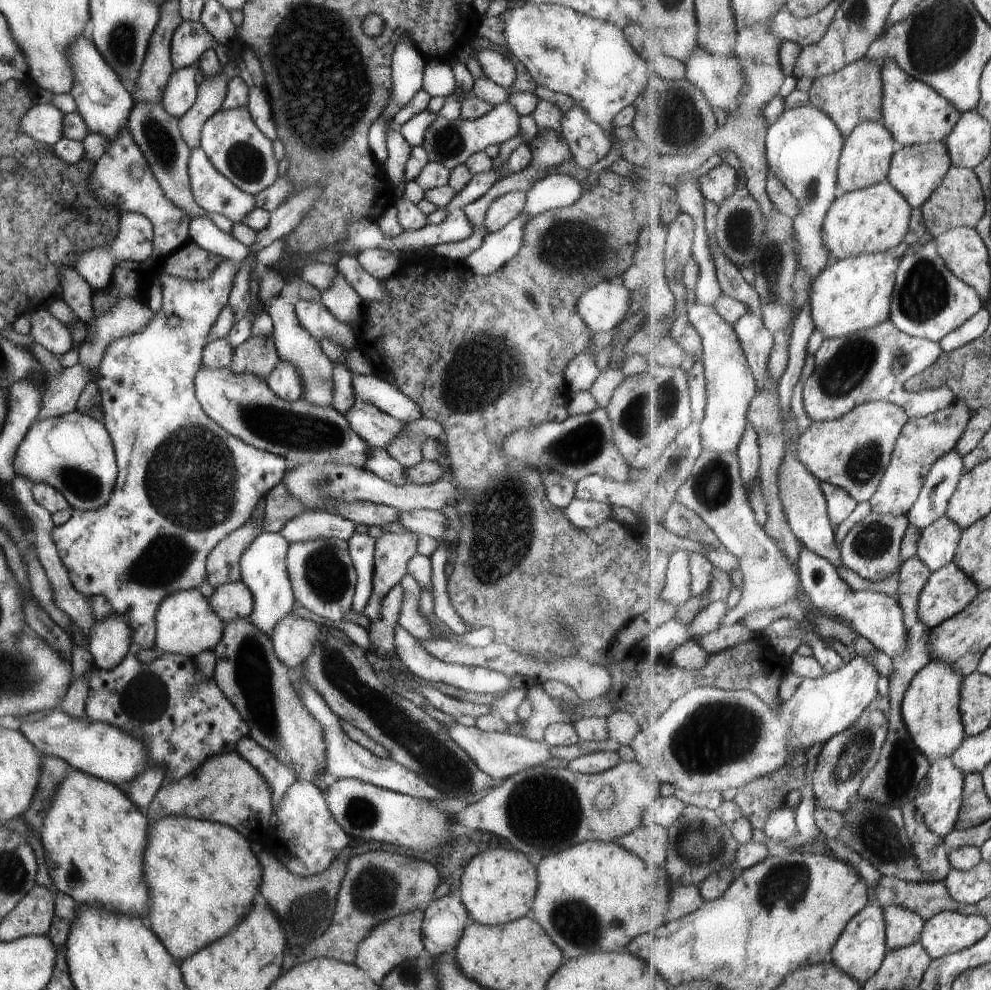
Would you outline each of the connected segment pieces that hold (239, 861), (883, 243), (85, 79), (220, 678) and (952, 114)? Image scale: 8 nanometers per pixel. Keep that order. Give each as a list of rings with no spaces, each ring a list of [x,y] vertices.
[[[174,815],[150,824],[153,832],[149,832],[149,844],[143,856],[143,872],[149,886],[150,930],[173,958],[185,960],[199,948],[225,936],[225,932],[231,932],[233,926],[245,918],[257,892],[261,868],[248,841],[229,826]]]
[[[889,180],[870,188],[841,193],[824,224],[825,246],[831,252],[828,265],[861,254],[894,250],[909,233],[913,208]]]
[[[82,33],[65,48],[65,58],[73,72],[72,88],[68,94],[75,101],[74,112],[83,118],[87,131],[99,134],[103,140],[111,143],[117,140],[121,124],[125,122],[134,102],[125,83],[113,72],[113,68],[105,62],[105,58],[101,57],[95,44],[89,42]]]
[[[249,616],[229,620],[223,627],[221,640],[212,652],[215,654],[213,681],[225,698],[241,712],[245,724],[249,724],[249,738],[267,750],[279,764],[291,764],[297,780],[313,783],[325,773],[325,742],[321,738],[321,726],[301,706],[291,687],[291,675],[271,649],[271,638],[247,620]]]
[[[883,60],[879,63],[885,86],[882,122],[885,128],[889,128],[889,132],[893,132],[893,138],[897,140],[899,147],[946,141],[961,120],[963,112],[959,112],[951,100],[937,92],[937,88],[910,76],[895,60]]]

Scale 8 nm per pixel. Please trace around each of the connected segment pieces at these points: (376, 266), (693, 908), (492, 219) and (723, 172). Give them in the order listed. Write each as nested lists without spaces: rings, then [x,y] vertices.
[[[379,248],[362,250],[355,258],[359,266],[379,282],[387,280],[399,269],[400,258]]]
[[[674,884],[671,888],[671,902],[669,902],[671,908],[666,922],[680,920],[689,914],[693,915],[706,903],[698,886]]]
[[[510,191],[493,198],[493,202],[487,206],[483,217],[483,225],[486,233],[497,232],[505,224],[521,212],[527,194],[521,191]]]
[[[721,164],[713,168],[707,176],[699,179],[701,194],[705,199],[721,206],[733,192],[737,192],[737,172],[729,164]]]

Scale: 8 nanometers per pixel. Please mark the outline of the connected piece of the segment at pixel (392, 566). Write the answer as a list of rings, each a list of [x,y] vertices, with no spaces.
[[[413,532],[384,533],[374,539],[373,580],[371,594],[363,608],[370,623],[379,618],[379,608],[385,594],[406,574],[407,560],[416,554],[418,536]]]

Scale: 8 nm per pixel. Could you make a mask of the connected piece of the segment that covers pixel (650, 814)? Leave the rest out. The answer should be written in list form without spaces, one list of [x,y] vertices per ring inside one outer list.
[[[676,796],[662,797],[659,805],[649,802],[648,807],[643,808],[642,825],[660,825],[664,828],[671,828],[687,810],[687,804],[679,800]]]

